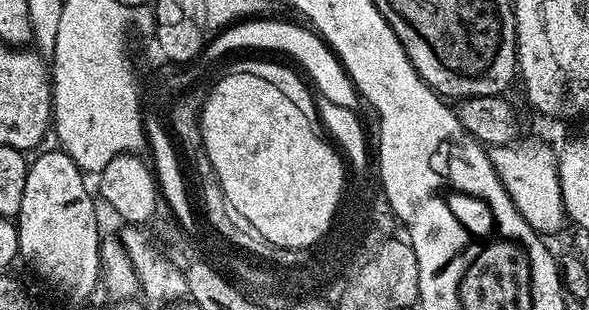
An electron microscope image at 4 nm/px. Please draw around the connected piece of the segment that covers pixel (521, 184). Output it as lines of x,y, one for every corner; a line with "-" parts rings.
528,139
520,144
506,147
487,148
490,161
518,213
526,217
526,221
541,236
549,237
555,231
560,231
566,224
562,189
560,188
558,155
548,143
540,139

